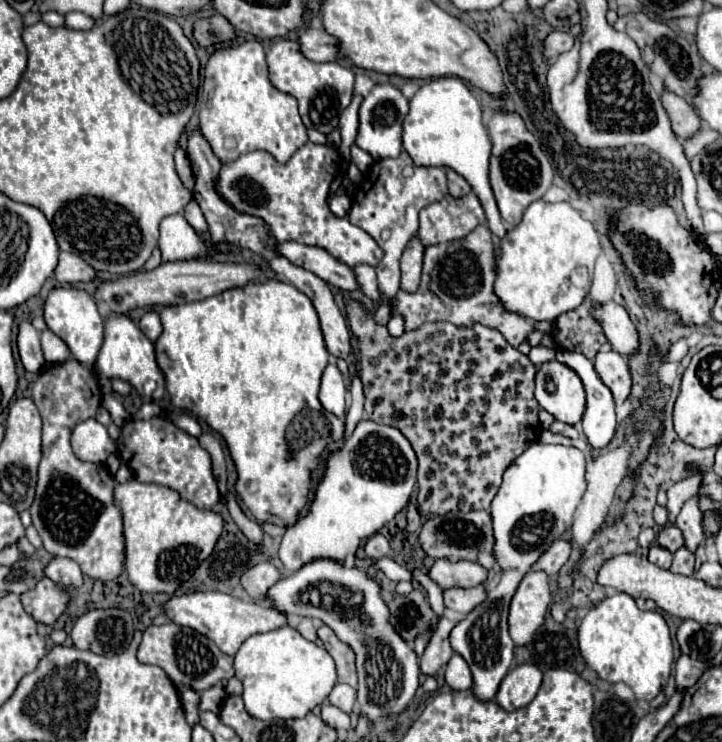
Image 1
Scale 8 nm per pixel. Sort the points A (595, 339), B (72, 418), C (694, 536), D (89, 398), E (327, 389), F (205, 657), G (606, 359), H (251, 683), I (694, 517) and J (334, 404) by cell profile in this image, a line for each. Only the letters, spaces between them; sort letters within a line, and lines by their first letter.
A
B D
C I
E J
F
G
H

